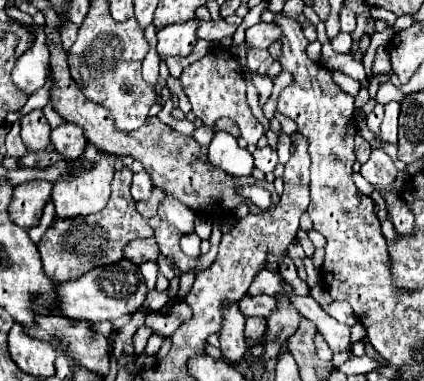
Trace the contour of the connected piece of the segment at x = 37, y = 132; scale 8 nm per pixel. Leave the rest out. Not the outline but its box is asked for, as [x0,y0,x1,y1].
[21,109,51,151]

